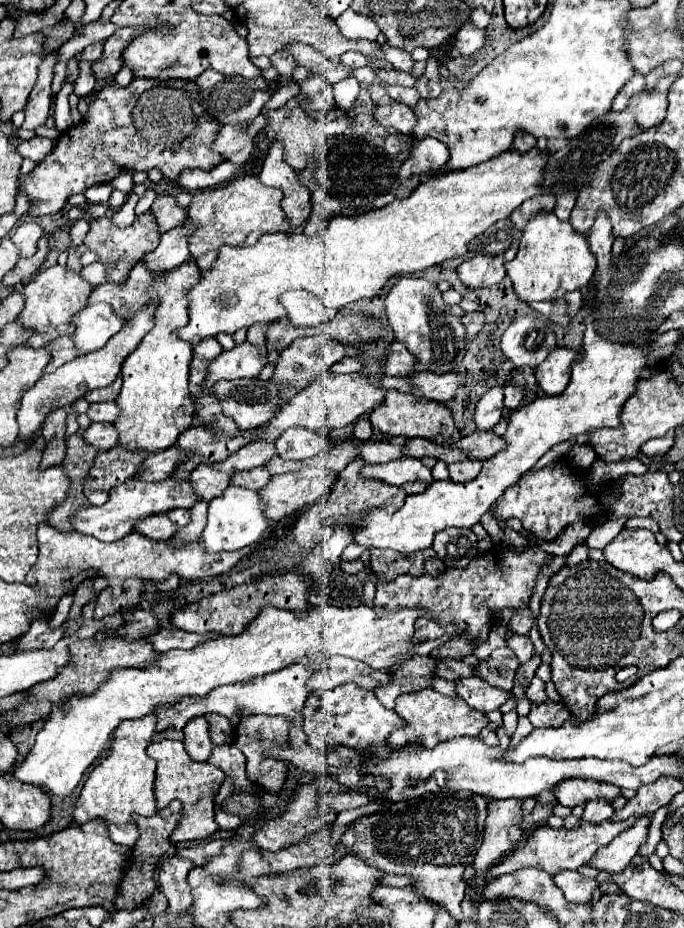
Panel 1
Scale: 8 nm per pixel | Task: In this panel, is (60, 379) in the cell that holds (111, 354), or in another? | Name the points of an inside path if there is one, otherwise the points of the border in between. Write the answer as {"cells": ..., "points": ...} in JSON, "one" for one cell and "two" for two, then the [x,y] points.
{"cells":"one","points":[[87,365]]}

